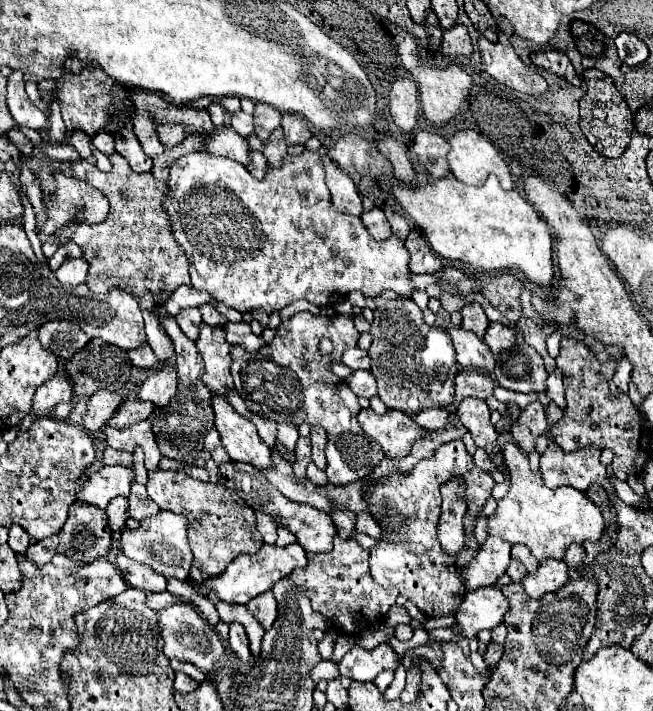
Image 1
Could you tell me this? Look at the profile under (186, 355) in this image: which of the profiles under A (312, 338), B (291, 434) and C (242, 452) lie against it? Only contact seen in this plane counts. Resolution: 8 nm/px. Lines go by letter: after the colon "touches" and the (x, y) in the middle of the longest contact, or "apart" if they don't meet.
A: apart
B: apart
C: touches (213, 410)

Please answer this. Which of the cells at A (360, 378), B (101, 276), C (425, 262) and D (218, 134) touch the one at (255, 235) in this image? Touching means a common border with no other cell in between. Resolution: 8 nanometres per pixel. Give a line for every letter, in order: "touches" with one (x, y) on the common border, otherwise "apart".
A: apart
B: touches (172, 234)
C: touches (408, 258)
D: touches (225, 157)

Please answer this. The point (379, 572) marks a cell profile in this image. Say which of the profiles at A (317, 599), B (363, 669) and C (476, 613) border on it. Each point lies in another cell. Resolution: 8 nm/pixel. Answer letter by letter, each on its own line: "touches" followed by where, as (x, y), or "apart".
A: touches (375, 580)
B: apart
C: touches (459, 604)

